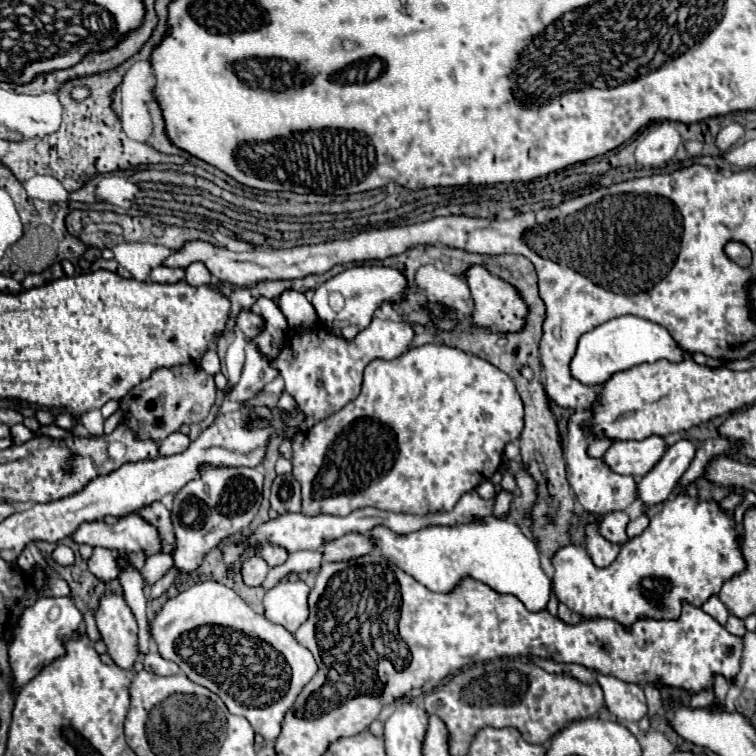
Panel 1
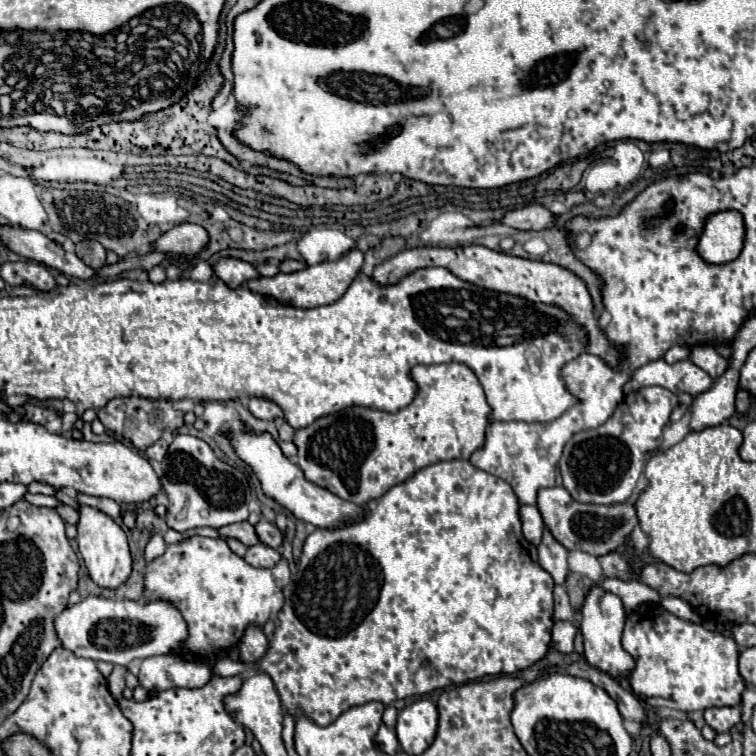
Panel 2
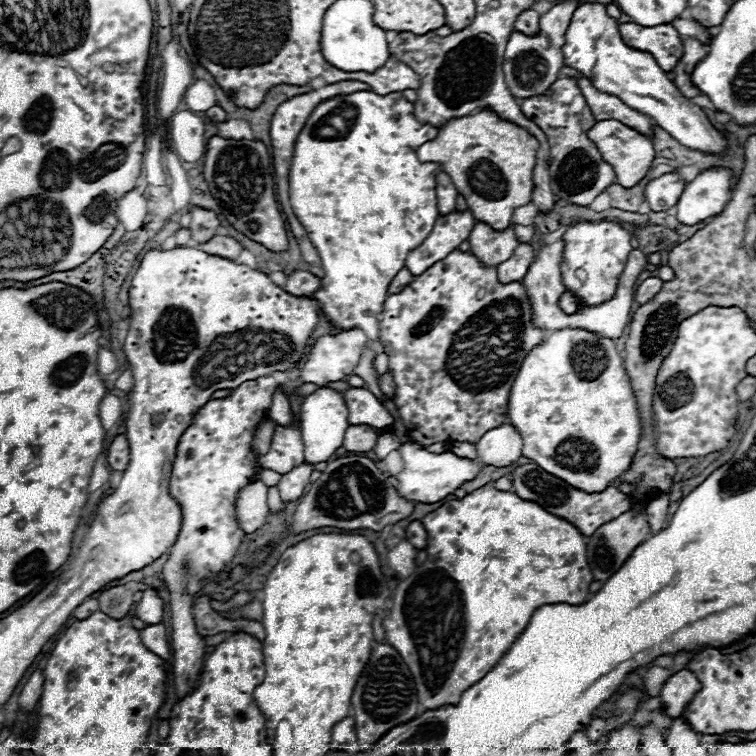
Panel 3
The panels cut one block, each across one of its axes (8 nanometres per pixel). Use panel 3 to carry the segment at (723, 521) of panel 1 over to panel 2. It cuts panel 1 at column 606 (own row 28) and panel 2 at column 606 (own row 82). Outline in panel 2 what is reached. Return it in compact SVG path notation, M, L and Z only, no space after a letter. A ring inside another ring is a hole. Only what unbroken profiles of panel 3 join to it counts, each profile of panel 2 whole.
M594 586L586 602L582 606L582 636L584 636L584 658L588 664L594 668L610 674L612 678L628 678L630 672L634 670L634 658L622 648L620 638L622 638L622 628L624 628L624 608L622 602L616 594L610 594L602 590L600 586Z

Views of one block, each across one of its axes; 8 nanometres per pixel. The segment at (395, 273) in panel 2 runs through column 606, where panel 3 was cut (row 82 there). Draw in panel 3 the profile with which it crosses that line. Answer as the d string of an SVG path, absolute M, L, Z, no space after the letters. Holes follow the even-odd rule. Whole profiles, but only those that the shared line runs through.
M344 80L344 82L338 82L338 84L328 84L328 86L320 88L318 92L308 92L308 94L290 98L288 102L280 104L280 108L278 108L278 110L274 112L274 116L272 116L272 122L270 122L270 140L272 140L272 162L274 162L274 172L276 172L276 194L278 194L278 202L280 202L280 206L282 206L282 212L286 214L286 220L288 220L288 224L290 224L292 234L294 234L294 238L300 240L300 242L310 242L310 240L308 240L306 230L304 230L302 224L298 222L298 218L296 218L292 206L290 206L290 200L288 200L288 170L290 170L290 160L292 160L294 142L296 142L300 130L304 128L308 116L312 114L312 110L314 110L320 102L324 102L324 100L328 100L328 98L332 98L332 96L346 96L346 94L352 94L352 92L358 92L358 90L370 90L370 88L368 88L368 84L358 82L358 80Z

